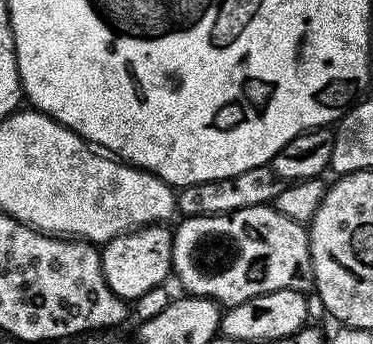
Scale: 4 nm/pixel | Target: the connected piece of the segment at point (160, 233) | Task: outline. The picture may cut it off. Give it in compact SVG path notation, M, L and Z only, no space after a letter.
M166 225L140 226L137 230L128 230L126 234L102 243L99 259L105 272L105 284L124 300L133 300L145 296L149 288L164 285L173 274L172 231Z

